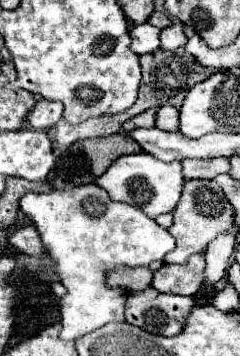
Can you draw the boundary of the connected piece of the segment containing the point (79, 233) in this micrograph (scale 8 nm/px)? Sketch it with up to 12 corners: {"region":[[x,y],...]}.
{"region":[[97,184],[29,192],[67,294],[61,338],[123,322],[109,266],[149,266],[175,238]]}

